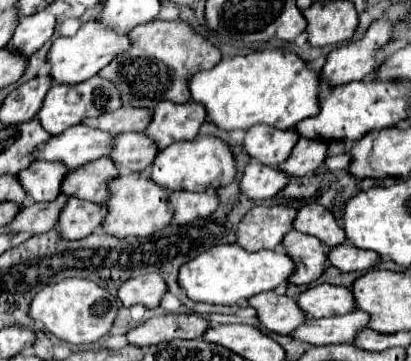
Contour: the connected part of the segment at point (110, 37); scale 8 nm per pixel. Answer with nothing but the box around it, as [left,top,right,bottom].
[47,21,129,85]

